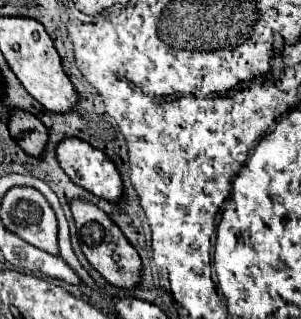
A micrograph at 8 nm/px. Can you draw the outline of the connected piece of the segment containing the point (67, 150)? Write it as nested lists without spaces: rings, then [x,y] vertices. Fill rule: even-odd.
[[[67,138],[59,144],[57,158],[59,158],[59,164],[65,170],[65,174],[77,186],[81,186],[81,188],[89,190],[91,194],[95,194],[107,202],[113,202],[113,204],[119,204],[125,198],[125,188],[123,188],[123,178],[121,178],[119,168],[107,154],[103,154],[101,150],[95,150],[91,144],[77,140],[77,138]]]

